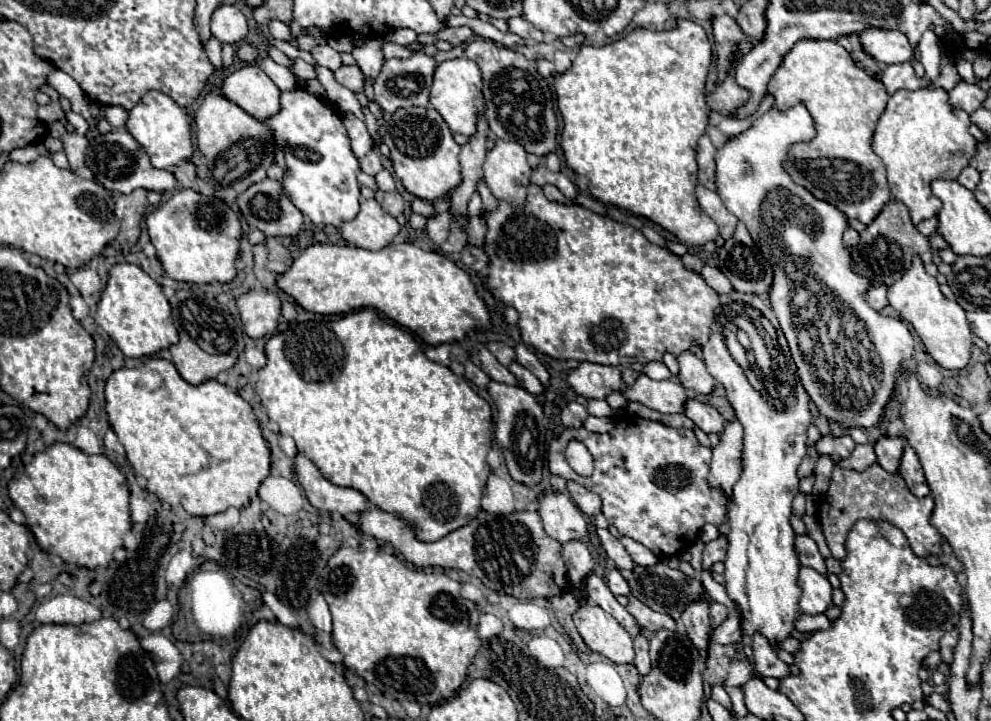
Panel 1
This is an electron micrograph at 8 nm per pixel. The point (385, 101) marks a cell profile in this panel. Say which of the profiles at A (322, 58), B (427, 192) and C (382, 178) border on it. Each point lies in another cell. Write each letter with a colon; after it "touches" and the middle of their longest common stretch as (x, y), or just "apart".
A: apart
B: touches (409, 107)
C: apart

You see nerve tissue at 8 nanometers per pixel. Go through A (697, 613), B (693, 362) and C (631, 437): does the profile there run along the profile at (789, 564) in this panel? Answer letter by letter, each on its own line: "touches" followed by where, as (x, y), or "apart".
A: apart
B: touches (706, 368)
C: touches (727, 511)

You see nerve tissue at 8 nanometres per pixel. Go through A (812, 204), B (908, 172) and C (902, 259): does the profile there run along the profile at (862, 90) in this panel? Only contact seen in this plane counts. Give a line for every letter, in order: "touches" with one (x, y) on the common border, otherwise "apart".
A: touches (805, 141)
B: touches (877, 154)
C: touches (879, 212)

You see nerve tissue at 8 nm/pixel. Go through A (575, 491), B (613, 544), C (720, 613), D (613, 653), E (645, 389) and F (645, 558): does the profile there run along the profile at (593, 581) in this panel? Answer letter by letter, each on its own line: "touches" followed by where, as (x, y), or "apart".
A: apart
B: apart
C: apart
D: touches (611, 616)
E: apart
F: apart

